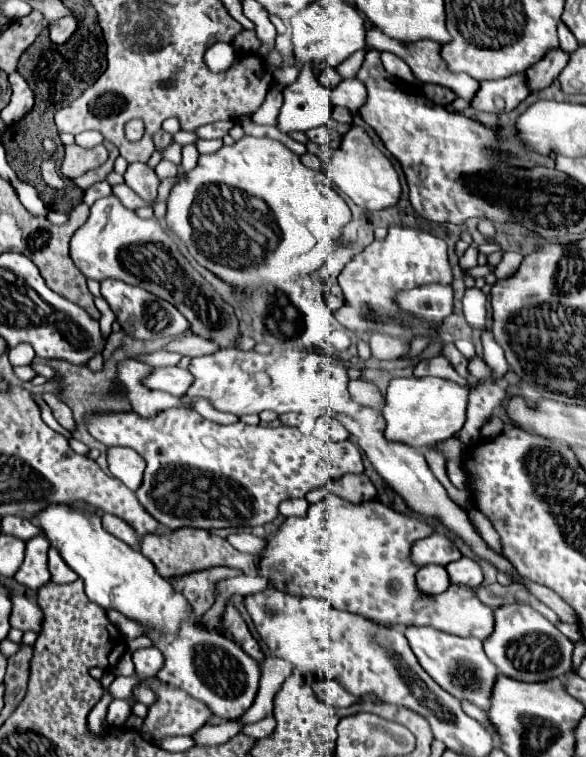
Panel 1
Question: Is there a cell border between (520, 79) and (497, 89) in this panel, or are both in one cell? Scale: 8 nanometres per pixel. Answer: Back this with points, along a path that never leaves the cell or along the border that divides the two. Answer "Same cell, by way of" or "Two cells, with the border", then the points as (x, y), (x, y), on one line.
Same cell, by way of (499, 87)

